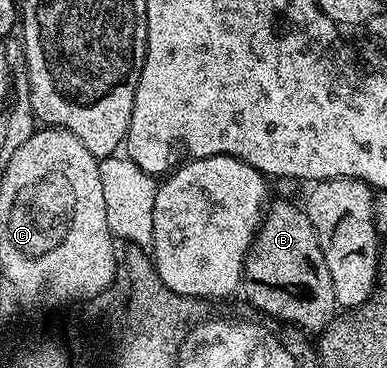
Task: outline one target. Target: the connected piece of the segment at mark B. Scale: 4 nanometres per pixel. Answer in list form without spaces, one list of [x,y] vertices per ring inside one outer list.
[[[273,203],[266,208],[263,221],[259,225],[259,232],[255,235],[251,249],[247,252],[247,261],[243,264],[246,287],[248,286],[247,295],[257,310],[279,319],[275,321],[294,325],[307,333],[322,332],[337,314],[333,277],[329,277],[329,265],[325,265],[325,253],[321,253],[317,233],[302,206],[294,207],[291,203]]]

